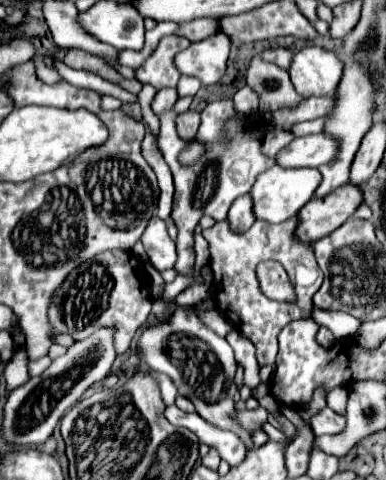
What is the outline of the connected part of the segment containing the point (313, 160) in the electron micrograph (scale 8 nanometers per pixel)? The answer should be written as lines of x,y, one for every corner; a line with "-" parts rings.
309,134
295,138
287,148
277,154
277,164
289,168
319,168
335,160
339,142
331,134

